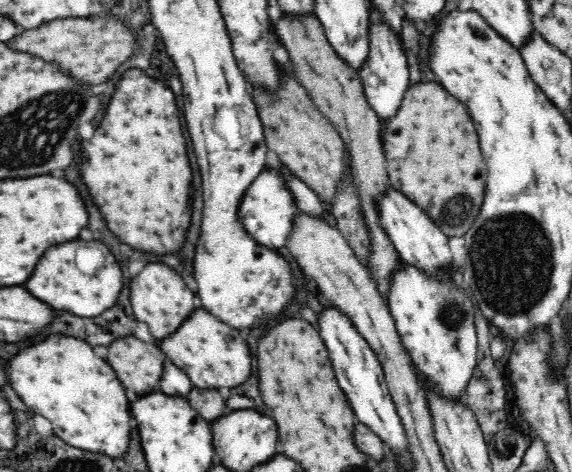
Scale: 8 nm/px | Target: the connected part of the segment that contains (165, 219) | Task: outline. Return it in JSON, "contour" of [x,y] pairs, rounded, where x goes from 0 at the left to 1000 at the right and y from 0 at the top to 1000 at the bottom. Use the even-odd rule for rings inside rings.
{"contour":[[[227,148],[206,178],[182,263],[168,275],[164,292],[147,305],[143,373],[189,475],[189,487],[210,513],[224,517],[238,534],[259,534],[273,542],[315,534],[332,483],[337,375],[304,193],[283,169],[255,161],[248,148]]]}

